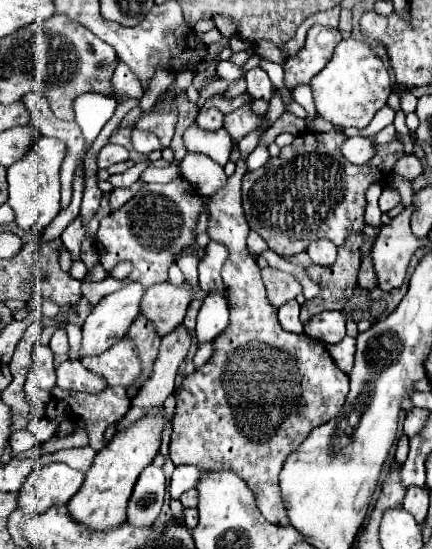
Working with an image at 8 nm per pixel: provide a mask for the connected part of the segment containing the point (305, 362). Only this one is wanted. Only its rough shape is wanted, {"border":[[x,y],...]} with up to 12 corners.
{"border":[[237,145],[209,237],[231,257],[229,327],[175,393],[171,461],[233,469],[289,527],[285,459],[349,377],[281,329],[249,255]]}

